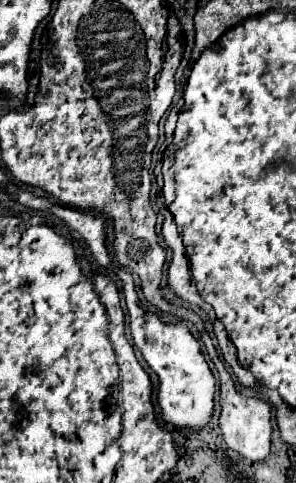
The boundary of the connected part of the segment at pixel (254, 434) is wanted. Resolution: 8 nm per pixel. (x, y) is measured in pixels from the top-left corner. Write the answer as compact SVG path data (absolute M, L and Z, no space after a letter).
M202 336L206 342L206 352L212 354L212 362L220 374L220 430L224 436L224 442L236 450L240 456L248 460L264 460L270 454L270 434L272 434L272 422L270 422L270 406L266 402L260 402L258 398L248 398L240 394L224 366L224 362L218 358L214 346L210 344L208 336Z

